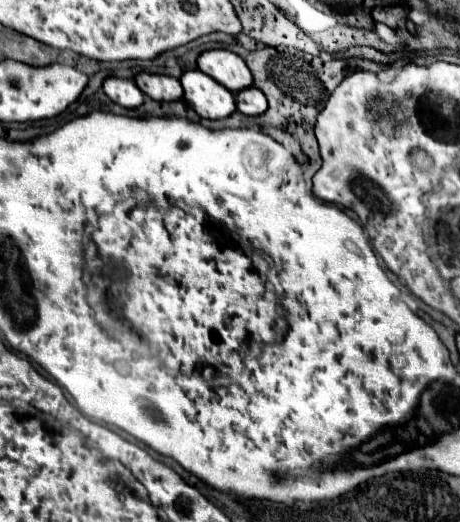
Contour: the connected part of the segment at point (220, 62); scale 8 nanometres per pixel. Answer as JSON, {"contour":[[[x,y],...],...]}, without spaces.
{"contour":[[[205,50],[197,58],[197,68],[231,92],[245,90],[253,84],[251,72],[241,56],[229,50]]]}

